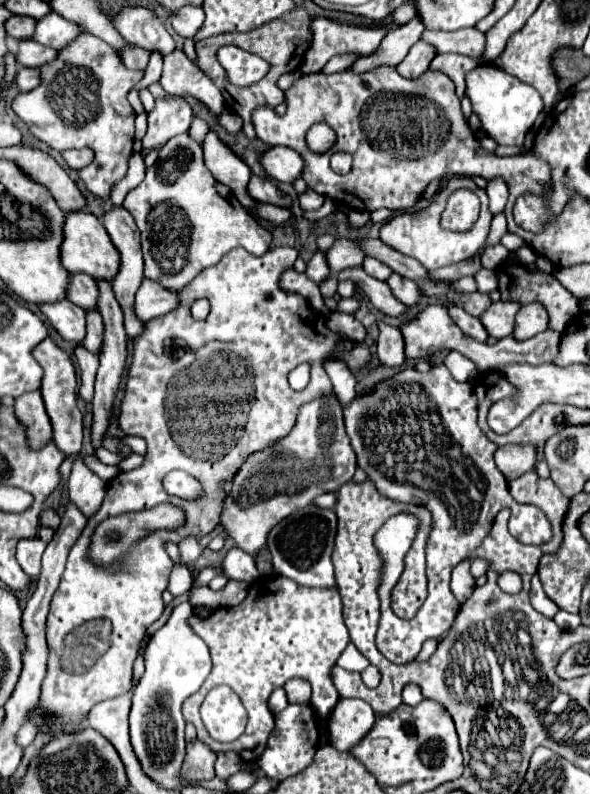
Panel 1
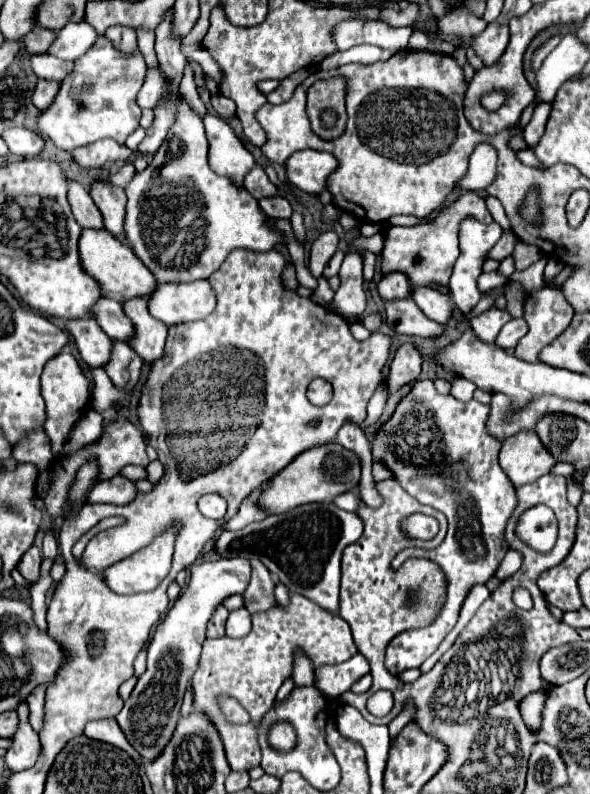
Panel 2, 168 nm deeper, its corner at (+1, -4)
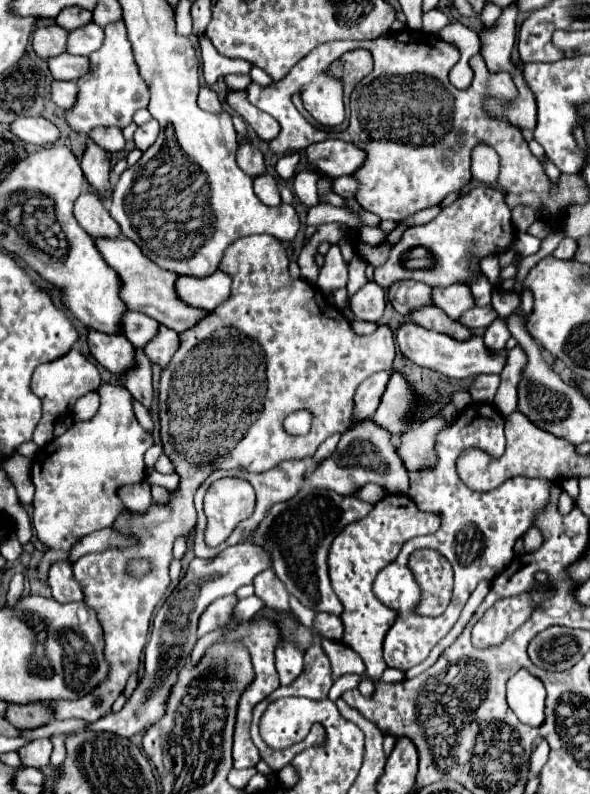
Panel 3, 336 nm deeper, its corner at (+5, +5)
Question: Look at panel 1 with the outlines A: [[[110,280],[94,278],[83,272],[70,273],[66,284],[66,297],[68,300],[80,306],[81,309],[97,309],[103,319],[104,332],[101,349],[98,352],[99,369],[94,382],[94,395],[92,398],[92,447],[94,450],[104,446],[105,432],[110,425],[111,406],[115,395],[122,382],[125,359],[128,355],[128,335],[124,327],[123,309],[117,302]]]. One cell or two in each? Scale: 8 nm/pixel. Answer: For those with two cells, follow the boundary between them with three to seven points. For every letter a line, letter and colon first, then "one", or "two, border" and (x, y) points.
A: two, border (94, 278), (97, 290), (96, 308)

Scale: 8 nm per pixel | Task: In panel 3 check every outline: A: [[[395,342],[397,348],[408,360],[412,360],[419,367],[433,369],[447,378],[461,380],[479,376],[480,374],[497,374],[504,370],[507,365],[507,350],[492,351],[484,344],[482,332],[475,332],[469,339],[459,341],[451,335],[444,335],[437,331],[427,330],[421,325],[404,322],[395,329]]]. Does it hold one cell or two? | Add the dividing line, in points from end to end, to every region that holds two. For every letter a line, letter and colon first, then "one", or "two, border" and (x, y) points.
A: one

